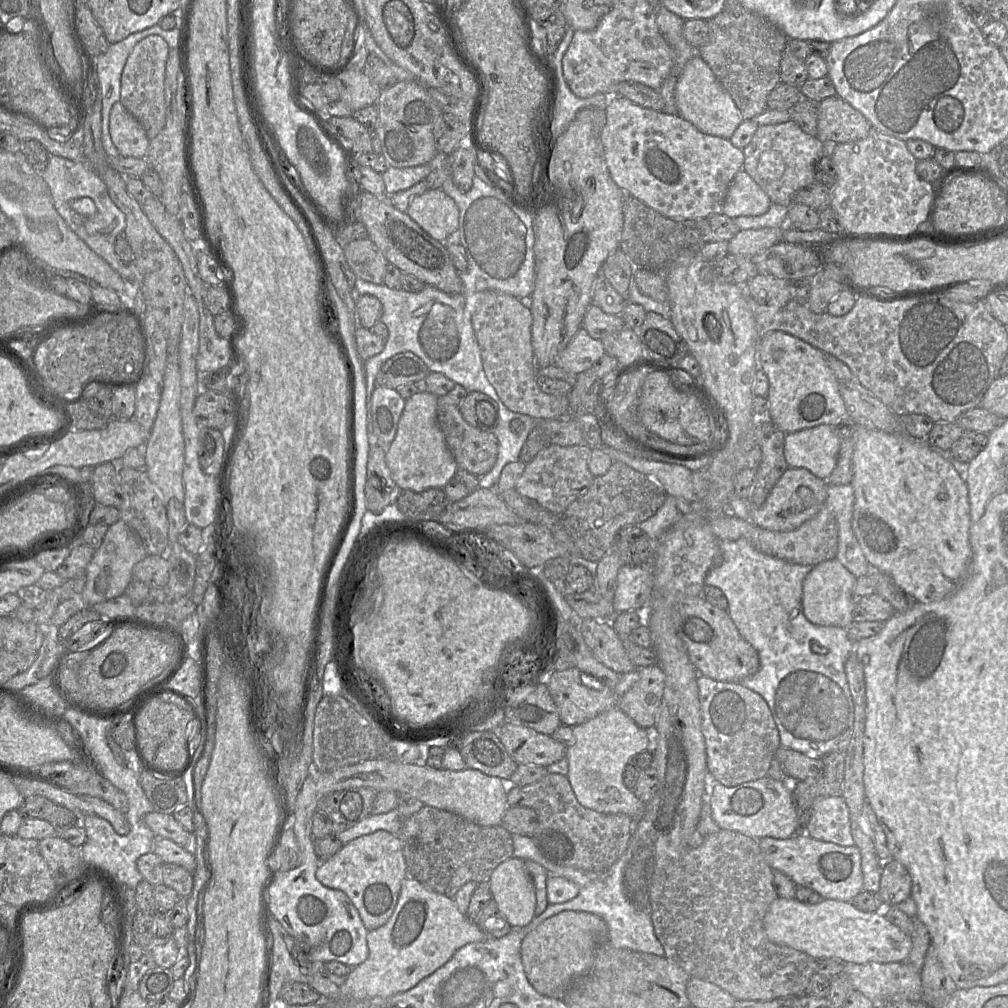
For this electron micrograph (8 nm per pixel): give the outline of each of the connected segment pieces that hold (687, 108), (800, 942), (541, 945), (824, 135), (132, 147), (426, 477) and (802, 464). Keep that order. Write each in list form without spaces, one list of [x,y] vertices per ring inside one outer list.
[[[700,55],[685,64],[675,87],[678,115],[703,133],[730,139],[744,118],[739,108]]]
[[[777,897],[764,917],[763,926],[771,942],[804,952],[815,960],[831,958],[855,964],[906,962],[912,949],[911,936],[893,925],[882,912],[864,912],[850,902],[832,899],[822,899],[817,904],[806,904],[795,898]]]
[[[562,911],[540,923],[521,944],[521,961],[527,979],[540,994],[562,999],[570,984],[592,966],[596,948],[609,941],[606,922],[585,911]]]
[[[840,96],[827,97],[818,103],[817,137],[821,141],[854,142],[872,131],[866,117]]]
[[[120,101],[110,112],[110,136],[123,157],[143,158],[148,151],[146,130]]]
[[[417,392],[405,400],[394,440],[386,447],[386,463],[401,490],[422,492],[444,488],[457,472],[457,462],[450,451],[437,419],[438,396]]]
[[[827,424],[786,433],[784,440],[788,467],[806,468],[825,481],[835,468],[839,449],[840,438]]]

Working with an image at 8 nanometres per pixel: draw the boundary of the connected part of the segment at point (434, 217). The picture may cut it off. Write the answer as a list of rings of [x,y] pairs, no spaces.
[[[441,188],[428,189],[409,204],[407,214],[432,238],[446,241],[458,230],[459,209]]]

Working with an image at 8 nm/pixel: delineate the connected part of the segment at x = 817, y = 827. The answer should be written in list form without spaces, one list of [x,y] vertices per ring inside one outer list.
[[[842,796],[818,797],[812,806],[812,817],[806,827],[811,838],[839,846],[854,846],[849,808]]]

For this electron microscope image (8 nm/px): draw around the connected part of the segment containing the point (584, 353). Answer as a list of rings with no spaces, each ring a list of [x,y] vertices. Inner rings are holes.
[[[581,327],[552,364],[558,365],[569,373],[579,374],[591,368],[605,354],[606,351],[601,340],[592,338]]]

